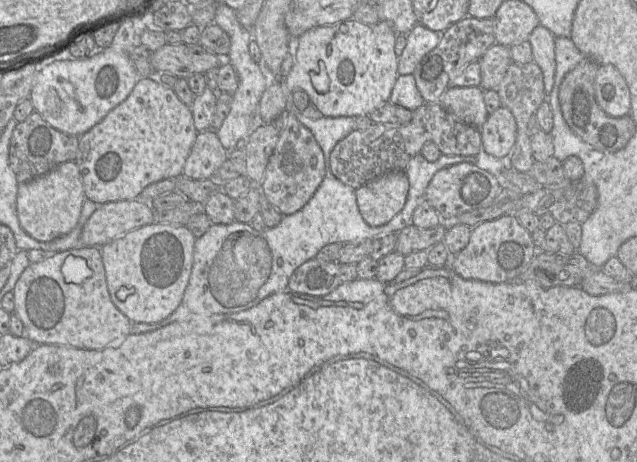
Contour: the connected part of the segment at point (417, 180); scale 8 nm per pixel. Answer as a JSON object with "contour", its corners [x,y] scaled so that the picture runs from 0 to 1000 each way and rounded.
{"contour":[[[466,236],[462,249],[490,286],[509,333],[512,377],[493,422],[469,457],[444,468],[436,487],[414,500],[403,500],[392,485],[372,478],[359,485],[334,483],[306,522],[300,595],[283,660],[265,686],[248,699],[207,699],[206,723],[237,719],[278,695],[377,675],[403,660],[430,634],[452,628],[460,589],[476,569],[495,558],[512,530],[587,519],[609,506],[623,506],[647,487],[648,459],[667,433],[667,411],[681,377],[717,353],[744,355],[749,344],[747,335],[692,333],[684,348],[673,351],[661,331],[655,333],[634,368],[642,392],[634,448],[608,485],[586,491],[567,468],[559,409],[531,390],[518,366],[518,333],[534,303],[557,284],[559,253],[487,258]]]}

